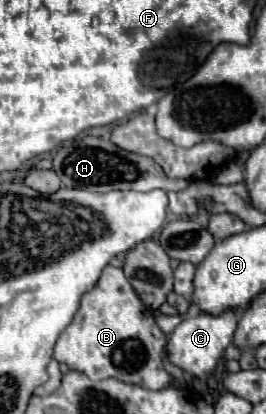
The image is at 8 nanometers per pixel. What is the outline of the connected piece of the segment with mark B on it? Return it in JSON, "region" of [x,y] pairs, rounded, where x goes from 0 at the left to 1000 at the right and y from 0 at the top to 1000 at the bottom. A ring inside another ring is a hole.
{"region":[[[398,645],[376,679],[301,722],[271,780],[226,804],[203,867],[323,901],[346,920],[429,911],[549,940],[617,940],[647,920],[609,882],[617,833],[624,809],[594,795],[571,751],[504,708],[459,650]]]}

